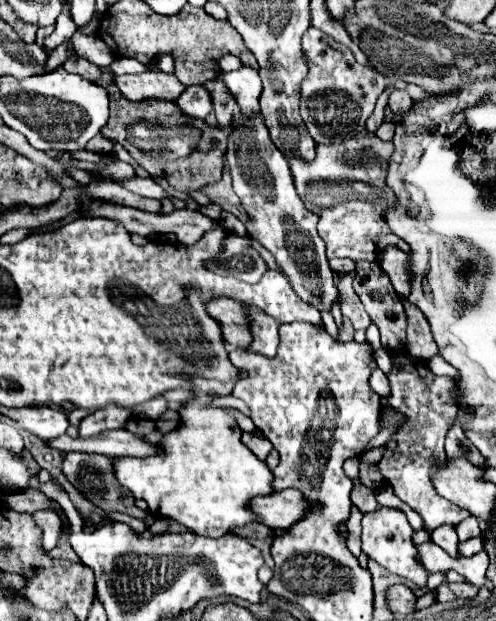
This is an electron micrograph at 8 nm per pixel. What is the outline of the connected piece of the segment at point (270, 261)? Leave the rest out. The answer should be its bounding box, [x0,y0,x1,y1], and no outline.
[251,240,280,270]

